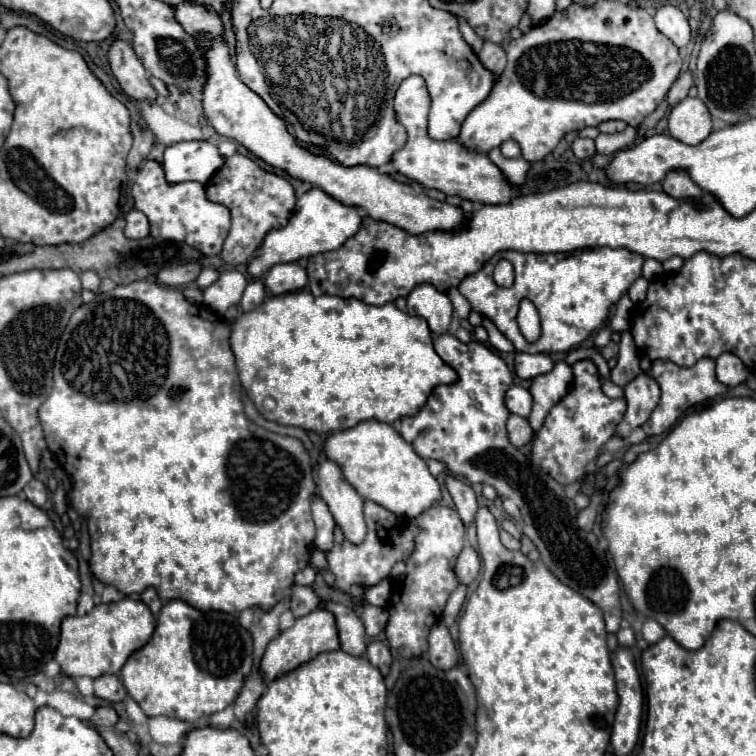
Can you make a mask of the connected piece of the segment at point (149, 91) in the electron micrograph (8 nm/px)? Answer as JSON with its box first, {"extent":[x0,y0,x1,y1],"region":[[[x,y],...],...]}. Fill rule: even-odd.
{"extent":[109,40,157,100],"region":[[[115,40],[109,50],[111,72],[117,78],[121,90],[133,100],[155,100],[157,94],[149,84],[147,72],[125,40]]]}

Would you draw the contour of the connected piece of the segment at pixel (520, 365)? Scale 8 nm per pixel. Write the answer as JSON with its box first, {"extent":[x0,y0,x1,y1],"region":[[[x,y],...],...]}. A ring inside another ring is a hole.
{"extent":[514,354,553,378],"region":[[[515,354],[514,373],[518,378],[535,378],[539,374],[551,372],[551,368],[553,360],[547,354]]]}

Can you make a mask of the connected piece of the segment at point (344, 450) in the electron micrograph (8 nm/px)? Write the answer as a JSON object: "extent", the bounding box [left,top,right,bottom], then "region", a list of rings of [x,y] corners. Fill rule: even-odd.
{"extent":[323,420,441,518],"region":[[[367,420],[367,422],[359,422],[353,428],[341,430],[341,432],[333,432],[331,436],[327,436],[325,444],[323,444],[325,456],[333,462],[339,464],[343,476],[347,478],[347,482],[365,498],[371,500],[383,508],[387,508],[389,512],[401,516],[401,518],[417,518],[423,510],[431,508],[433,504],[437,504],[441,500],[441,488],[439,482],[431,476],[427,464],[423,458],[419,458],[415,454],[415,450],[411,446],[407,446],[407,442],[403,442],[403,438],[399,438],[399,432],[385,422],[377,422],[377,420]]]}

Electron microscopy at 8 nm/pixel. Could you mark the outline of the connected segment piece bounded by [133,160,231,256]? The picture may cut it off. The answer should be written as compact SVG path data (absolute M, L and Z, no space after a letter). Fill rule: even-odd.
M147 160L137 172L133 184L133 198L135 208L143 212L151 222L151 236L185 242L205 256L221 254L227 230L231 226L231 214L227 214L225 206L215 206L213 202L207 202L203 184L181 182L179 186L167 186L161 164L155 160Z

